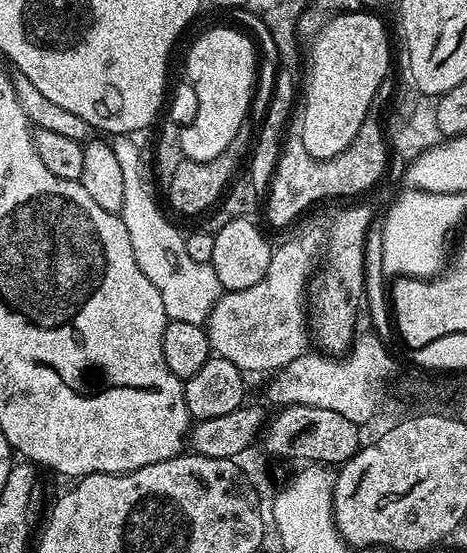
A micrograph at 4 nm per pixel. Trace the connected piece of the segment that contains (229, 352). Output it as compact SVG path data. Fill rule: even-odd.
M301 230L282 246L274 245L267 276L263 276L259 284L222 293L221 299L213 305L207 323L210 351L216 357L231 360L242 372L254 370L257 374L264 370L279 371L306 353L311 346L311 331L307 325L309 273L313 270L313 261L322 254L323 234L317 230Z

